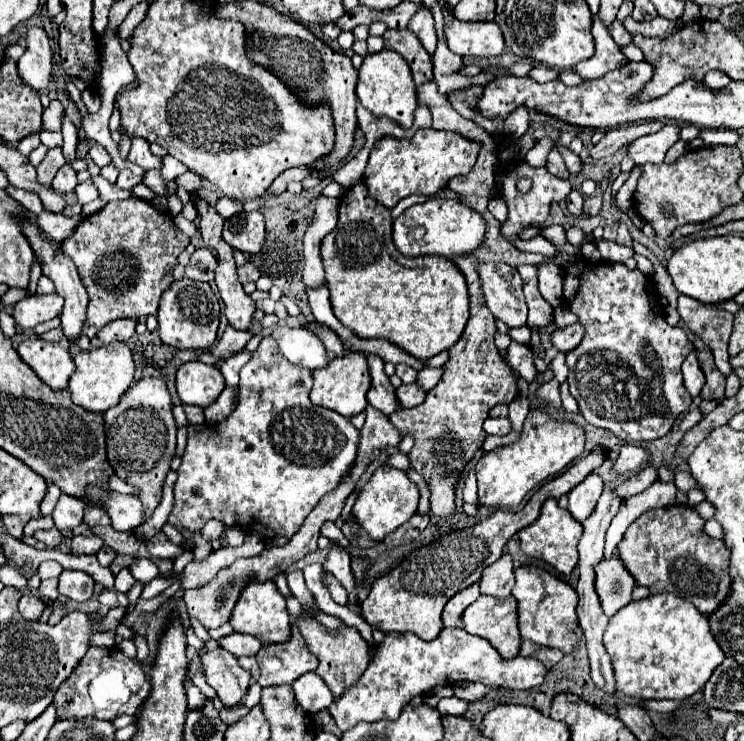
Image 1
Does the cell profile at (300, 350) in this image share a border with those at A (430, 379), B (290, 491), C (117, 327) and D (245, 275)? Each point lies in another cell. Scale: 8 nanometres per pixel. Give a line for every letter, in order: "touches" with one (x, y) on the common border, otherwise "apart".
A: apart
B: touches (287, 358)
C: apart
D: apart

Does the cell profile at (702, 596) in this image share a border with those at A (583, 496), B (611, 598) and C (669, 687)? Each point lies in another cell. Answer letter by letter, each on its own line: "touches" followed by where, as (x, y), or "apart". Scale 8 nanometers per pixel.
A: apart
B: touches (625, 567)
C: touches (681, 598)

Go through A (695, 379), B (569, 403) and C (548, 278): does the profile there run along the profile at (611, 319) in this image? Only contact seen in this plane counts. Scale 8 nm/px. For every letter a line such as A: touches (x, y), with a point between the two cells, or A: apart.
A: touches (682, 375)
B: touches (573, 397)
C: touches (562, 286)

